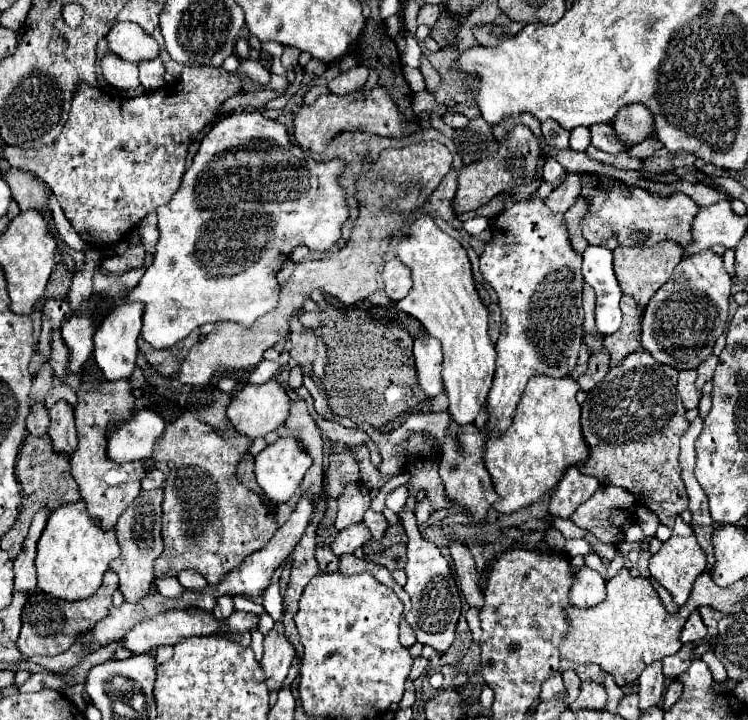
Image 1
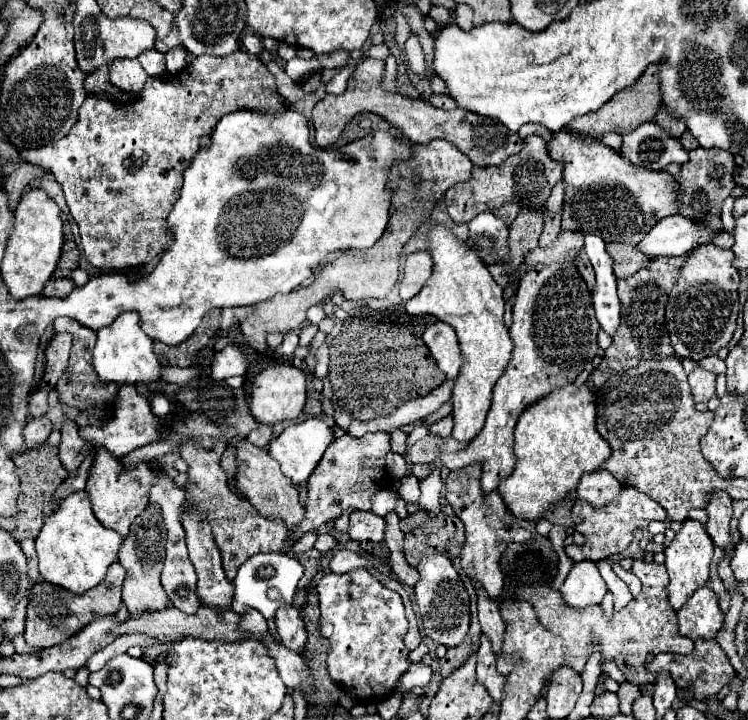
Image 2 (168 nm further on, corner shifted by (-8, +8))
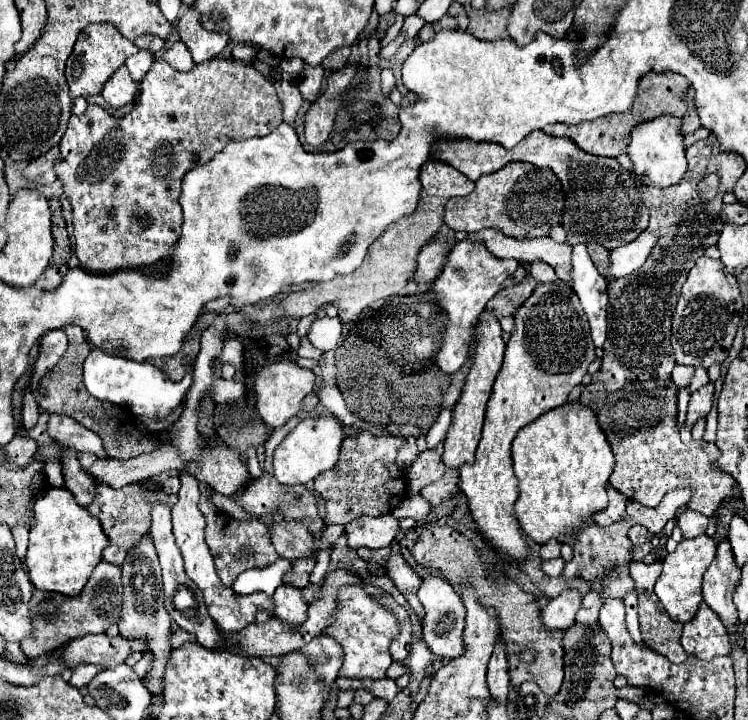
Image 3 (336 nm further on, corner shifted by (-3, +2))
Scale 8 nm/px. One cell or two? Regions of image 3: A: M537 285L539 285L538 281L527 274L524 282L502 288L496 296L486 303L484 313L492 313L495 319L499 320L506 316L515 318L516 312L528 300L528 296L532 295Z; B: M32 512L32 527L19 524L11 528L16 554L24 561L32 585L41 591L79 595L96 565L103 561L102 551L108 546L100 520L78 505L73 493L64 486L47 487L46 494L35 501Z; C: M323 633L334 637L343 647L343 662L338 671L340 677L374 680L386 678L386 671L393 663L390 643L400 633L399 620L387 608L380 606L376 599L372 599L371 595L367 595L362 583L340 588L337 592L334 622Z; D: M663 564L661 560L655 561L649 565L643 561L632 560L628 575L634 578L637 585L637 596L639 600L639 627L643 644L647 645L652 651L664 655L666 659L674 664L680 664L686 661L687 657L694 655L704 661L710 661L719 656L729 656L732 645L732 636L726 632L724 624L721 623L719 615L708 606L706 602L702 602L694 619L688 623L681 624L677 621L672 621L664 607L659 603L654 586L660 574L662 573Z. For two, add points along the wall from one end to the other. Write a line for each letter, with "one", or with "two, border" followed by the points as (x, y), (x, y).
A: one
B: two, border (29, 527), (28, 544), (24, 560)
C: one
D: two, border (683, 624), (680, 643), (688, 656)

